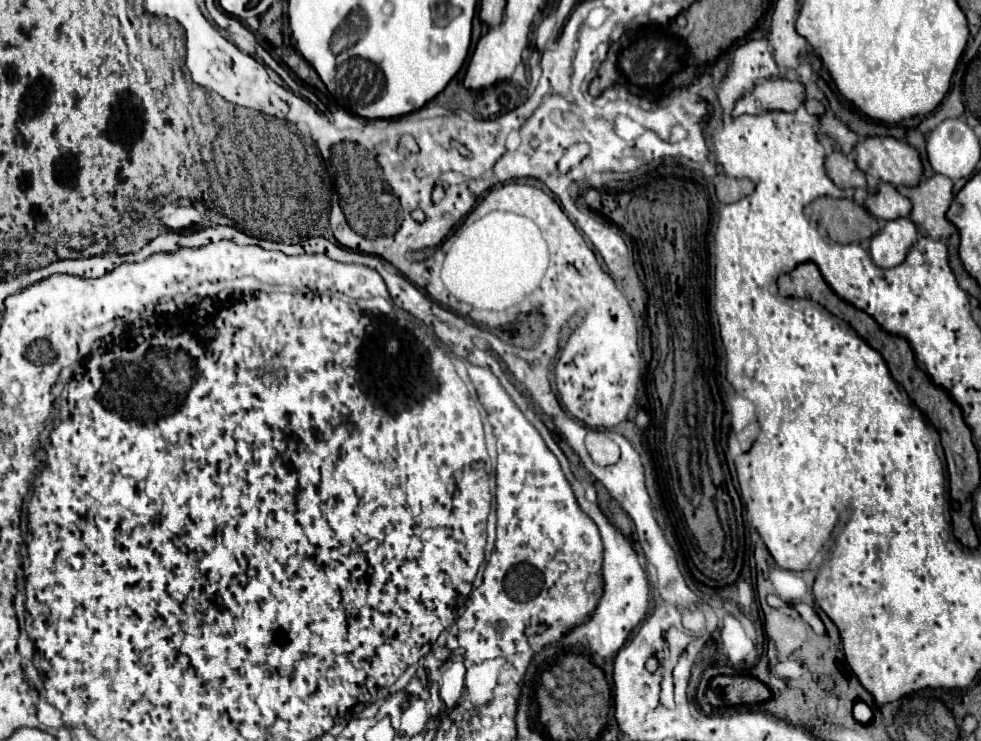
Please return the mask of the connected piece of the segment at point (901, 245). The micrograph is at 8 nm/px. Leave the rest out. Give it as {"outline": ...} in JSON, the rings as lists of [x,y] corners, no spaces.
{"outline":[[[910,218],[890,220],[870,238],[870,258],[880,268],[894,268],[904,262],[910,246],[916,242],[916,226]]]}

